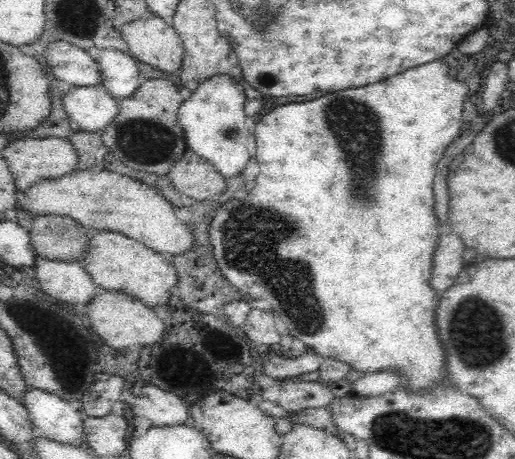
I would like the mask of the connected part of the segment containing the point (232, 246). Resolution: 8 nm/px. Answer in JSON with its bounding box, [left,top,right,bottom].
[209,61,469,392]

